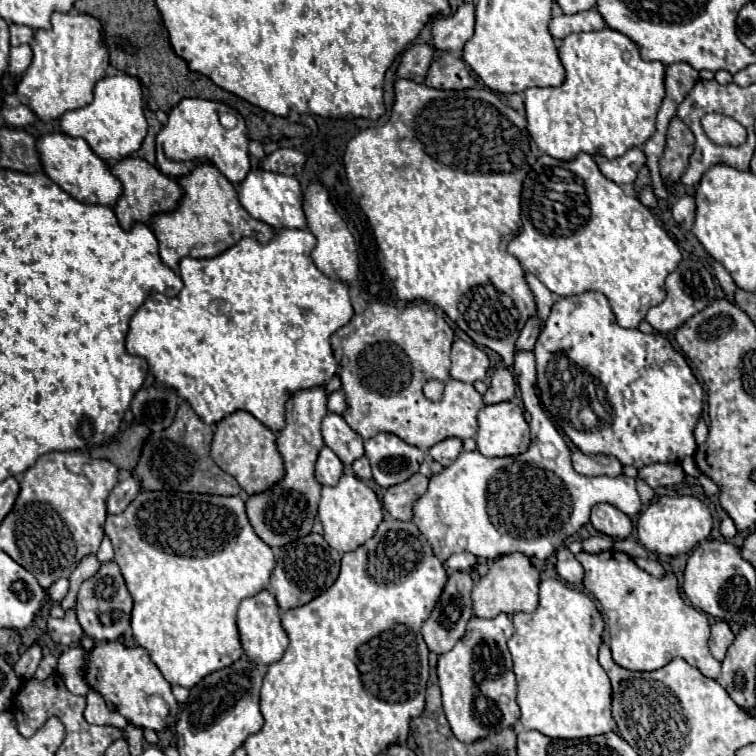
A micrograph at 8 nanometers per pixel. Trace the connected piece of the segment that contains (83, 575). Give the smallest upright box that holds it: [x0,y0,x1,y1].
[62,554,100,610]

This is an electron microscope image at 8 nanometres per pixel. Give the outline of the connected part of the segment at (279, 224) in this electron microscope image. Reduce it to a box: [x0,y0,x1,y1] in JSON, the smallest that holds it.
[238,170,306,228]

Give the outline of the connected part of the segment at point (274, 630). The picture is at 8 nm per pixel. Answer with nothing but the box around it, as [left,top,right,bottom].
[236,590,288,666]

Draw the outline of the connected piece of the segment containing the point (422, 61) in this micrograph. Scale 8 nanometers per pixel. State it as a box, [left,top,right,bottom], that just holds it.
[396,44,436,82]

